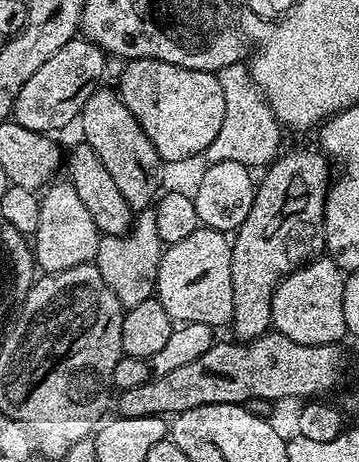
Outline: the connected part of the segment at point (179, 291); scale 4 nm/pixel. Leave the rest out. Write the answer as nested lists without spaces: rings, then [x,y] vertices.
[[[201,228],[185,236],[185,240],[170,243],[164,249],[159,261],[159,271],[155,281],[154,297],[159,299],[161,308],[169,312],[172,323],[209,324],[213,328],[226,327],[233,316],[233,272],[231,271],[231,242],[221,231]]]

